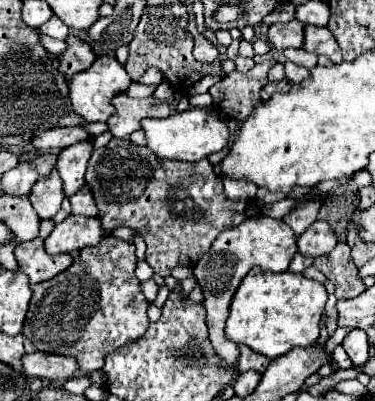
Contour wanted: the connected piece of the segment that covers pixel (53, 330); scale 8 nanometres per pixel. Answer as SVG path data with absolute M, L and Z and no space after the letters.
M108 234L98 246L80 250L78 258L74 260L74 264L70 268L66 268L64 272L60 272L58 276L46 280L46 282L32 286L30 310L26 314L22 334L28 340L32 340L36 344L36 348L42 352L74 356L84 374L100 370L106 354L118 350L120 346L124 346L124 342L134 342L136 338L140 338L150 324L148 316L146 316L148 300L144 298L144 294L140 290L140 282L134 276L136 262L138 262L138 258L134 254L134 244L120 240L112 234Z

